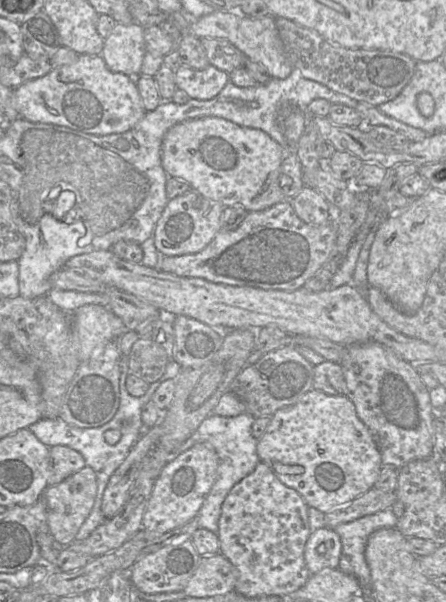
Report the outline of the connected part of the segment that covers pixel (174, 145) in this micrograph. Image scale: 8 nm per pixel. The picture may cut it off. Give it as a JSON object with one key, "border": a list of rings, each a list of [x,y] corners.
{"border":[[[219,117],[188,120],[171,127],[162,142],[162,167],[169,177],[187,182],[192,191],[221,203],[241,206],[248,212],[267,209],[286,200],[280,187],[281,164],[285,148],[262,130],[237,125]]]}

